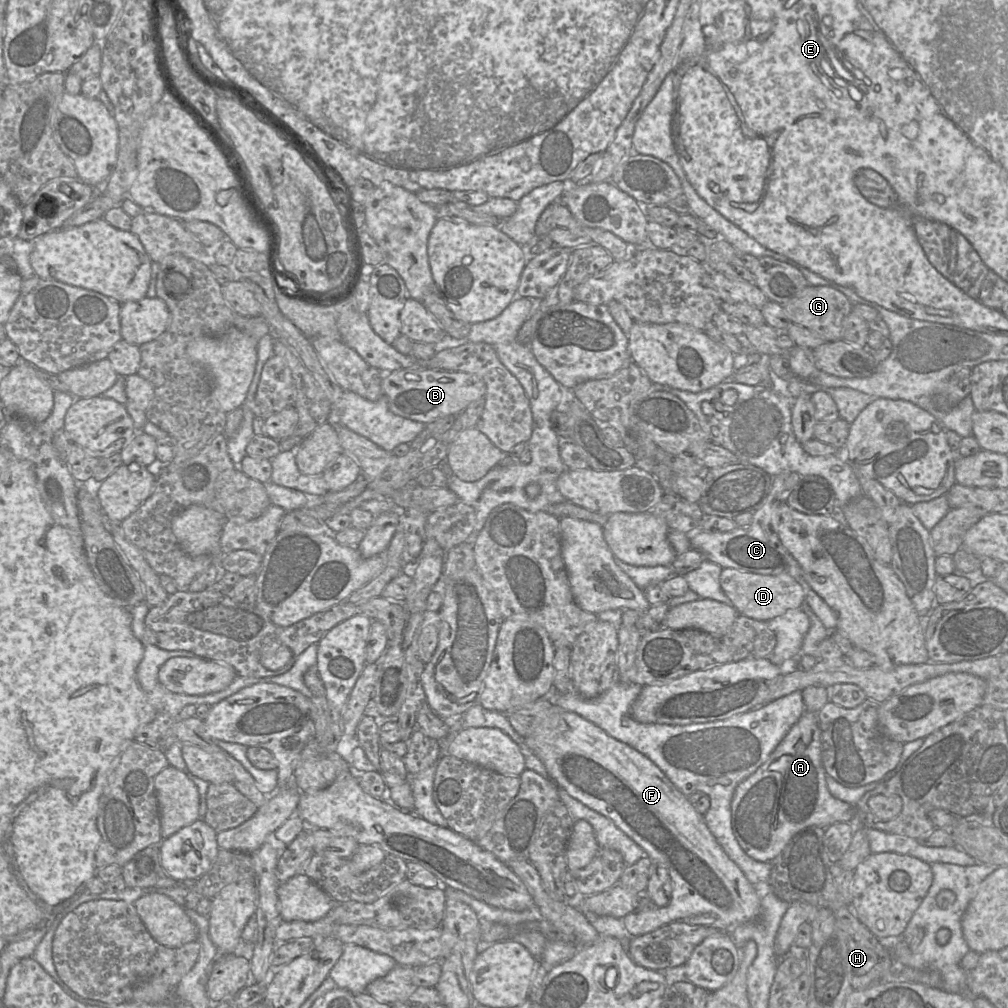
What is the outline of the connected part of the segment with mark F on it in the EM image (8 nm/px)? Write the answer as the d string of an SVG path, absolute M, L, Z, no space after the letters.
M552 705L545 712L540 712L537 717L539 718L539 725L528 737L524 738L525 747L528 751L533 752L543 762L545 768L547 769L548 777L559 787L559 789L564 789L571 797L611 819L619 829L621 829L641 848L643 848L653 862L663 865L669 872L672 880L672 896L668 905L663 907L637 909L636 911L621 918L622 923L630 936L634 937L642 935L654 931L666 924L675 921L682 921L696 915L713 915L723 924L723 926L738 926L739 924L749 922L758 916L760 911L761 891L763 891L762 887L758 888L746 879L740 868L732 860L730 860L719 843L716 841L715 837L708 829L703 815L695 809L694 804L688 800L688 797L668 779L668 777L654 762L626 743L613 738L603 729L585 719L581 715L565 710L559 706Z

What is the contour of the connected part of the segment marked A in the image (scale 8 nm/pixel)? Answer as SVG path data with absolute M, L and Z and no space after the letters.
M805 710L769 758L736 787L731 802L732 830L740 847L754 860L771 863L791 838L805 828L817 826L825 829L839 822L855 823L855 807L835 798L827 787L821 749L821 731L816 713Z

